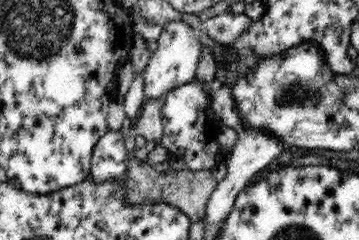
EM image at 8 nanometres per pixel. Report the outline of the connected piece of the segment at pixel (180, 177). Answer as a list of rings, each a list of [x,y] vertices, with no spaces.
[[[130,160],[125,172],[125,201],[130,205],[140,203],[167,203],[172,208],[182,210],[192,222],[198,222],[205,218],[205,209],[216,189],[218,181],[214,178],[212,169],[200,171],[184,169],[180,171],[171,170],[158,172],[146,161]]]

